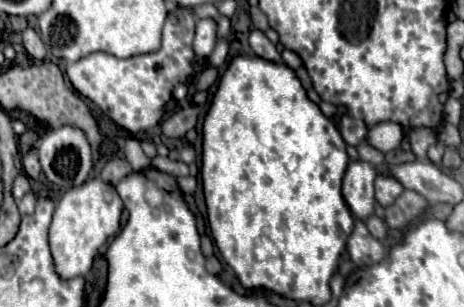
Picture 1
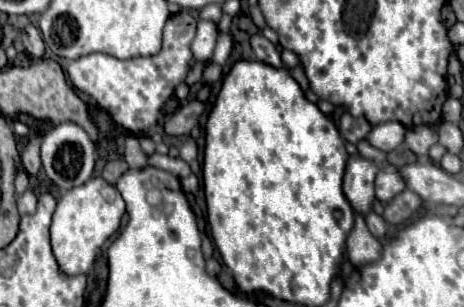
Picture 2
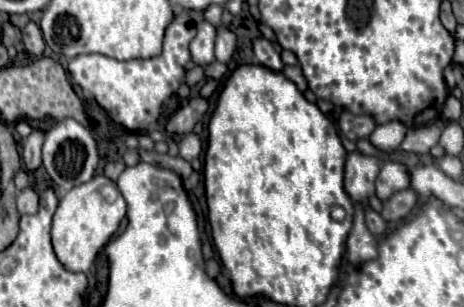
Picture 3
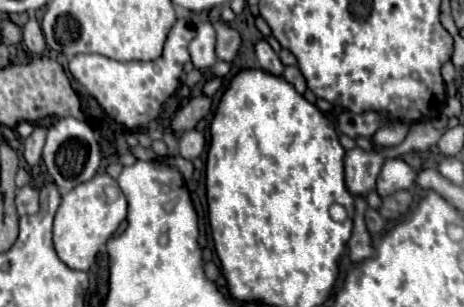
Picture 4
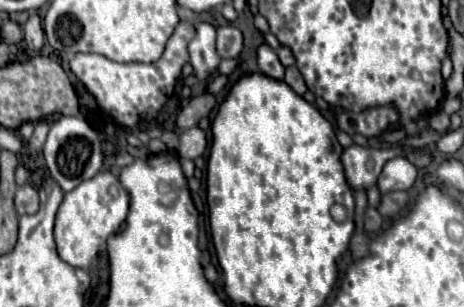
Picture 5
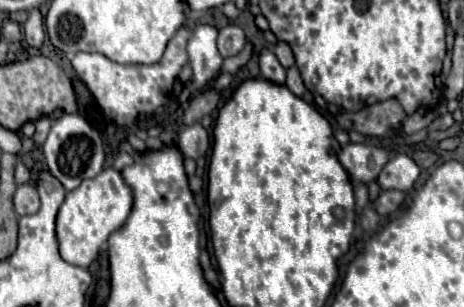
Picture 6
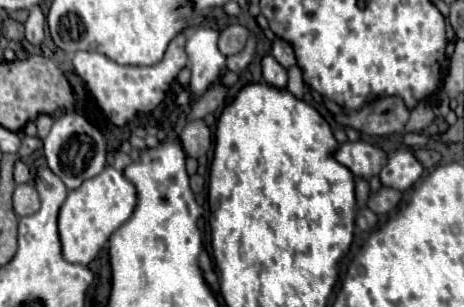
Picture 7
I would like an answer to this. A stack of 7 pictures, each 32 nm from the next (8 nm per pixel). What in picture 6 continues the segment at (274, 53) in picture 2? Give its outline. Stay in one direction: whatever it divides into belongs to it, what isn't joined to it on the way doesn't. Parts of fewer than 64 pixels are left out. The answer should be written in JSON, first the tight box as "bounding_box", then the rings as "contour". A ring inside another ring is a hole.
{"bounding_box":[260,48,286,84],"contour":[[[270,48],[260,50],[260,72],[264,78],[268,78],[276,84],[284,84],[284,80],[286,80],[286,70],[282,68],[282,64],[278,62],[276,54]]]}

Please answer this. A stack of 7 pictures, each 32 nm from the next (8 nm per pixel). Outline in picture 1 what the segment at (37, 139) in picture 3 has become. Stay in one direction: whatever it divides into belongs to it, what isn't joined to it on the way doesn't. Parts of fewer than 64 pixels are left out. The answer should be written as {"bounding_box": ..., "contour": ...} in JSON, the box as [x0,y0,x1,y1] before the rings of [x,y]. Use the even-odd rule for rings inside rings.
{"bounding_box":[22,150,40,180],"contour":[[[30,150],[26,156],[22,156],[22,166],[24,166],[24,172],[30,178],[38,180],[38,176],[40,176],[40,162],[38,162],[38,156],[36,156],[36,150]]]}

